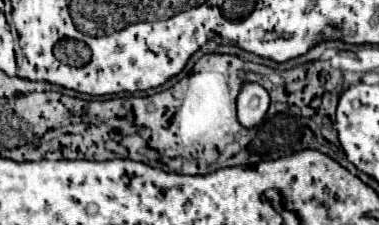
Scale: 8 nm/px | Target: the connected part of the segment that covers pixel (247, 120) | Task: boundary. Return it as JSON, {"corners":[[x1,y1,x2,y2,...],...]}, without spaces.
{"corners":[[245,83,237,97,237,119,243,127,257,127,269,109,269,93,259,83]]}

